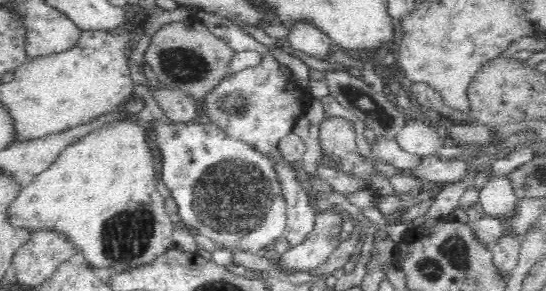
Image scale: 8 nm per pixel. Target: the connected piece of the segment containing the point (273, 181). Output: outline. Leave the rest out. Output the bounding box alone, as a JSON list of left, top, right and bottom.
[152,122,286,252]

